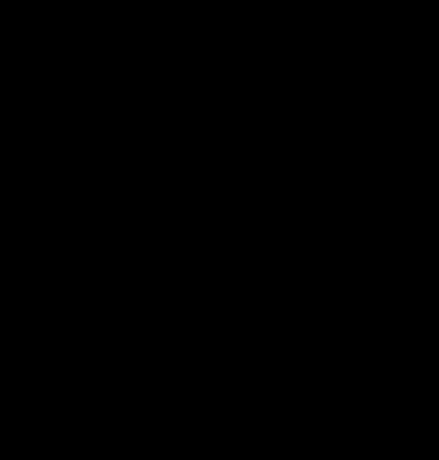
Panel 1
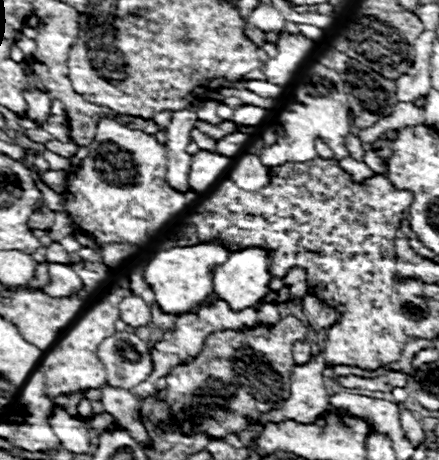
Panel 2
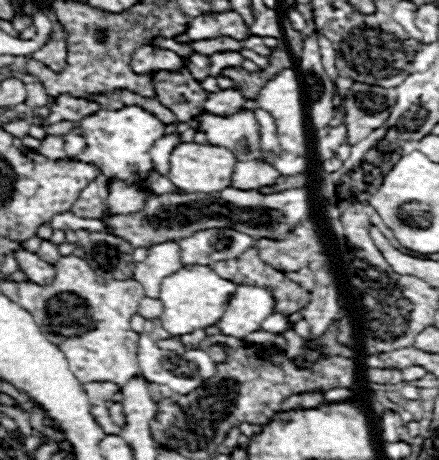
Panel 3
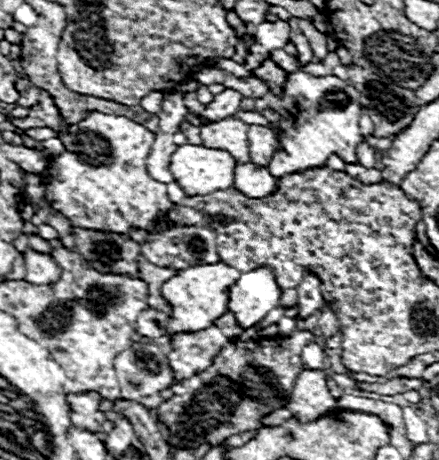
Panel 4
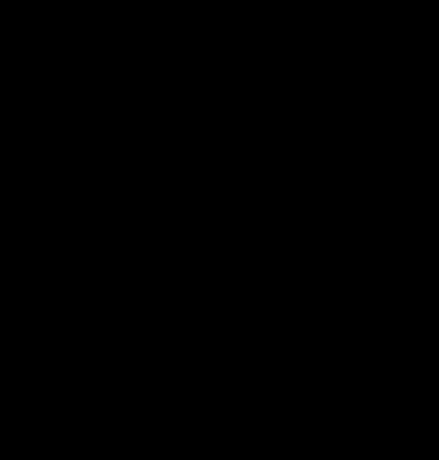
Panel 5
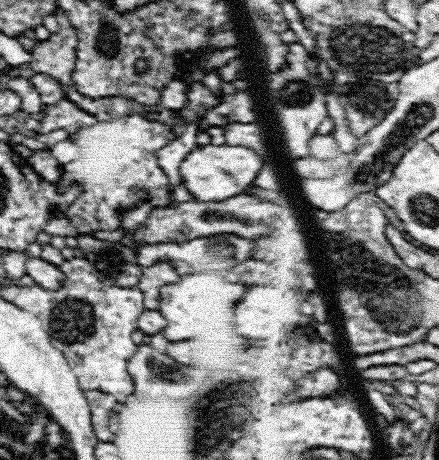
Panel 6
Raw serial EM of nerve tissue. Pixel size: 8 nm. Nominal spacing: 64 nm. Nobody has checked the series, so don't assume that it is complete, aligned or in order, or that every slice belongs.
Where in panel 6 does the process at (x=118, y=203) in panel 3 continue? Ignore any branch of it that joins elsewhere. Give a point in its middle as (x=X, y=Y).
(x=137, y=218)

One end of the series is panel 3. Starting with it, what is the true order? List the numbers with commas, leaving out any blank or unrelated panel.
3, 6, 4, 2

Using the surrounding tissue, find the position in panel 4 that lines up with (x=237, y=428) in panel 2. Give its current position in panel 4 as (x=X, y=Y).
(x=242, y=432)

